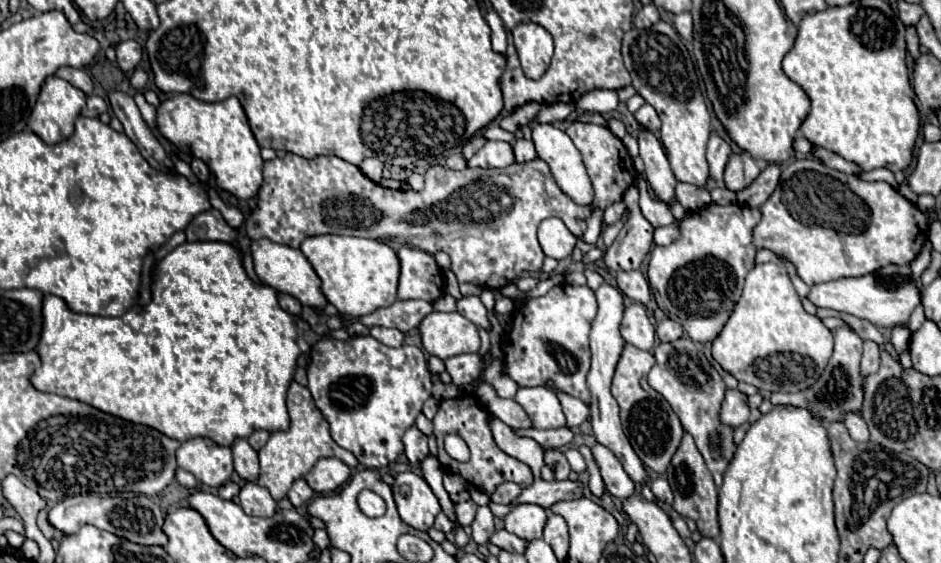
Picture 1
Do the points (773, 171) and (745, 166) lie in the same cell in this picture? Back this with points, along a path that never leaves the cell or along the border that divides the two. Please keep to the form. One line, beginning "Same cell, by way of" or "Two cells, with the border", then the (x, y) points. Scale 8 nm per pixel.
Two cells, with the border (737, 193), (753, 183), (762, 171), (763, 165)

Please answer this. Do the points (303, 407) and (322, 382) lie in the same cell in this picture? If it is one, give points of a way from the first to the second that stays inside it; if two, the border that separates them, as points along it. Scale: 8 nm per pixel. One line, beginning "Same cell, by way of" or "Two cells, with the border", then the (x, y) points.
Two cells, with the border (307, 387), (313, 396), (315, 405), (329, 422), (333, 441), (339, 447), (351, 451), (360, 464)

